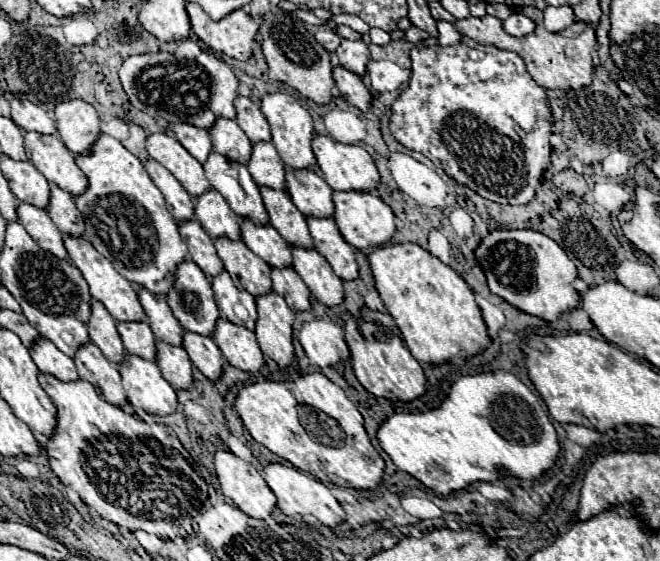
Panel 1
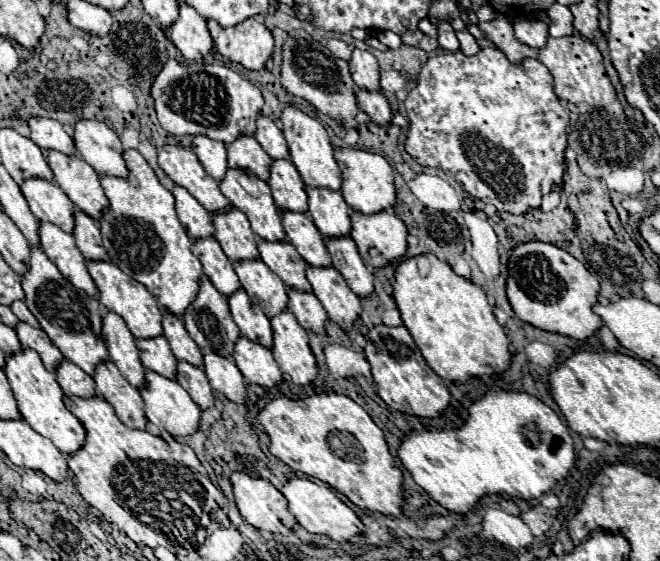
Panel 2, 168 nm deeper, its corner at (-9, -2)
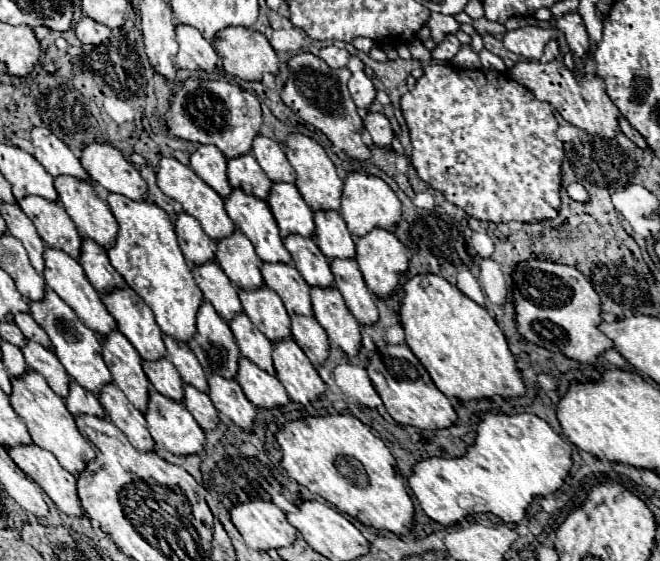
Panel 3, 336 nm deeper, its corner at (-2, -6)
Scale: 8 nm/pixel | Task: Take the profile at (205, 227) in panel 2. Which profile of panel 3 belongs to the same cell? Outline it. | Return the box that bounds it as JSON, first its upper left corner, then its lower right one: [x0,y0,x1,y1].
[175,212,215,264]

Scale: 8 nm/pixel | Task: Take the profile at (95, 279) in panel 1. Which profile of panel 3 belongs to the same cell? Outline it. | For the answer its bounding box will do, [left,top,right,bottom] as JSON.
[101,286,167,360]

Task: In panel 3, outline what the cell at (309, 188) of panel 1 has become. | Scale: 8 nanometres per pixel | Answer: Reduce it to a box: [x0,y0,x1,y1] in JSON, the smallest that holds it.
[313,210,355,258]

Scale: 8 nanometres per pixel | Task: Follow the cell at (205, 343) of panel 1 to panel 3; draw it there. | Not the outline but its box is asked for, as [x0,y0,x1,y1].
[207,374,255,430]

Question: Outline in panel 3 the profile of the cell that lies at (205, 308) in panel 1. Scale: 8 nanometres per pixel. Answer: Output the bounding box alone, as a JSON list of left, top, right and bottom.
[187,300,239,378]

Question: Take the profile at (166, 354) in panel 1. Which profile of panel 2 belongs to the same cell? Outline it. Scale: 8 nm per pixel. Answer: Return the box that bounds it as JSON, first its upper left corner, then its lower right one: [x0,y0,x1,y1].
[176,362,214,410]

